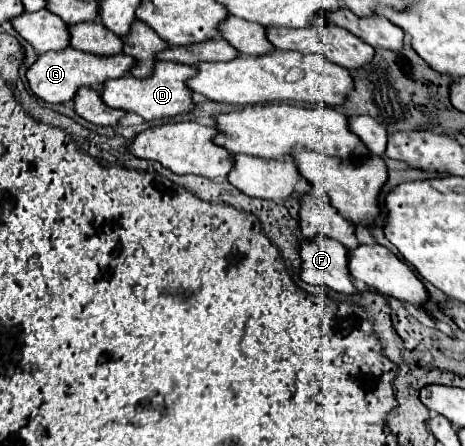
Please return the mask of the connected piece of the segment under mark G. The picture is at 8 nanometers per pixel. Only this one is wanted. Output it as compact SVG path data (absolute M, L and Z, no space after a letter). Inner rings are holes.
M69 46L67 50L45 52L43 56L37 56L37 60L27 68L27 80L29 80L29 88L35 92L35 96L39 96L41 100L51 102L51 104L59 104L59 102L63 104L63 102L73 100L77 88L81 88L81 86L101 88L101 84L105 80L125 76L133 64L135 64L135 60L123 52L121 52L121 56L91 56L89 52L79 52Z

